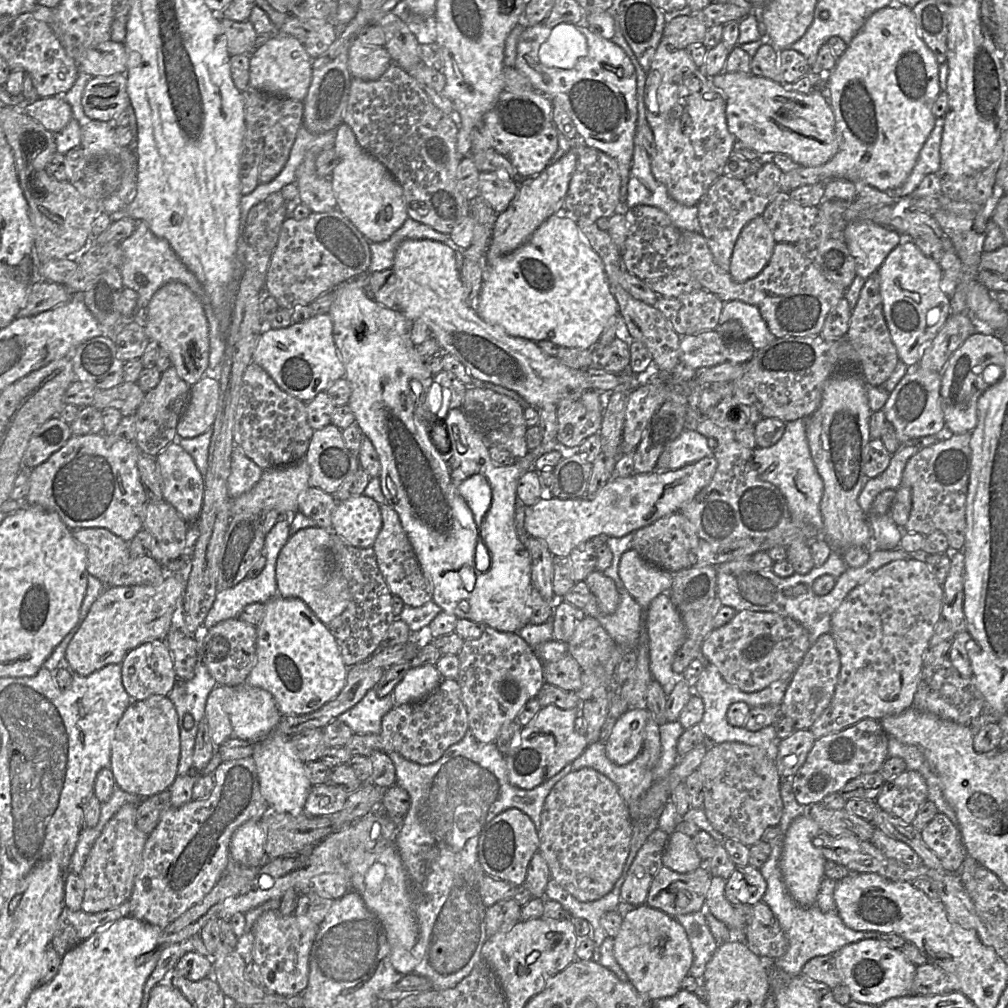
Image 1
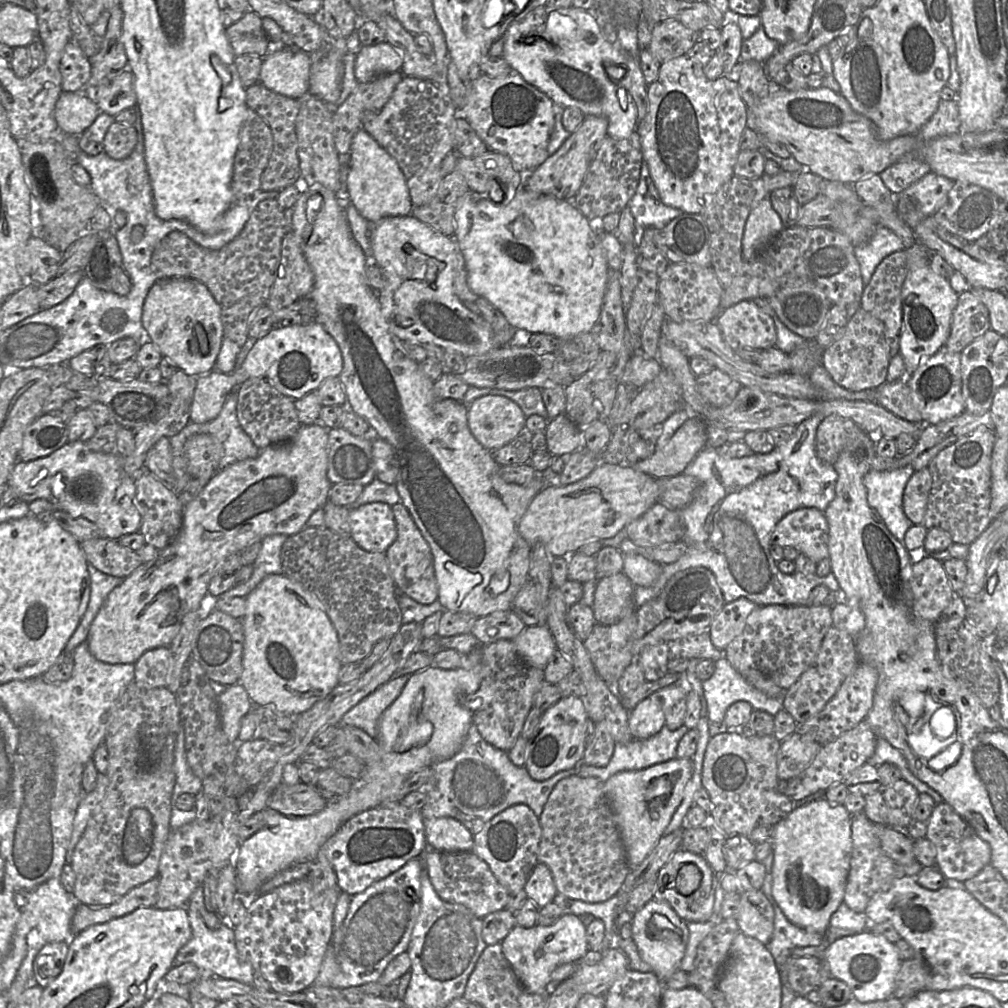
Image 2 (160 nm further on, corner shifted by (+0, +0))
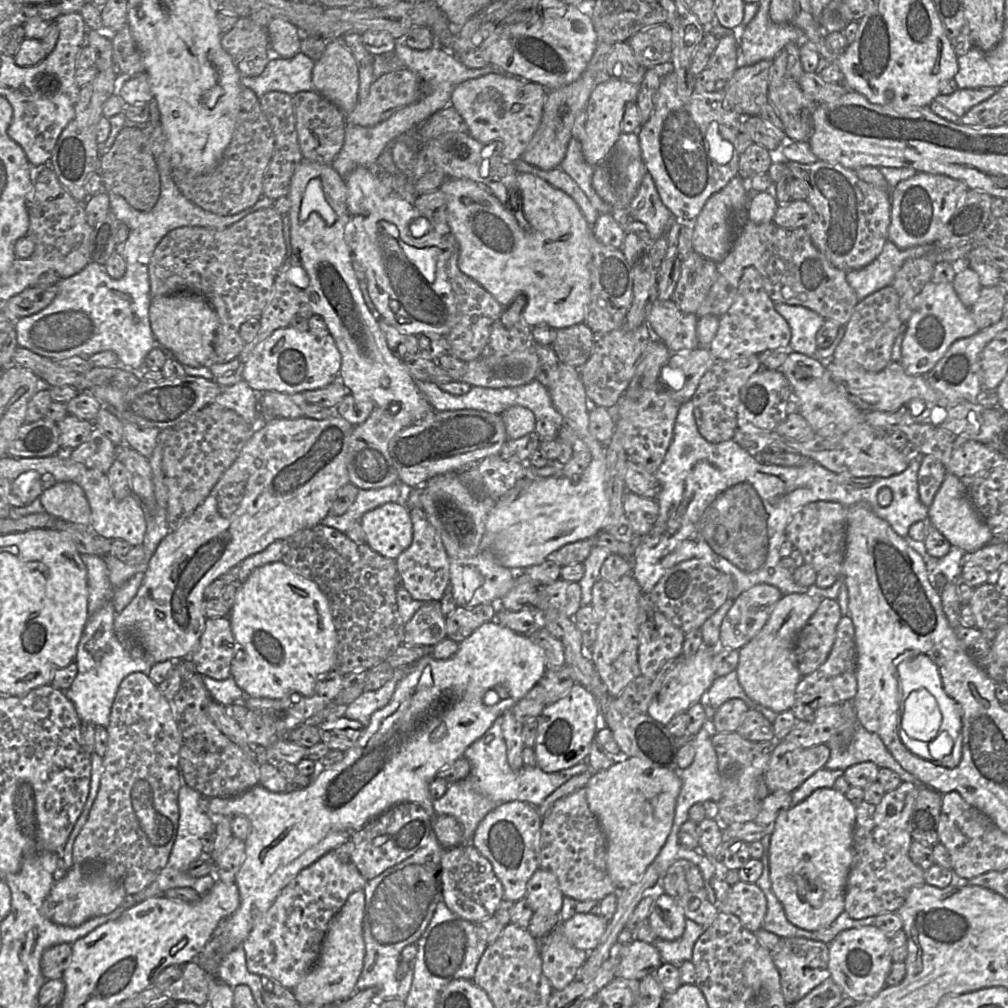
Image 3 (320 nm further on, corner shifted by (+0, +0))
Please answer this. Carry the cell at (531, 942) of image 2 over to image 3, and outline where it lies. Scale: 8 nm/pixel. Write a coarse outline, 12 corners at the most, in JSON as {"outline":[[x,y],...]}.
{"outline":[[590,913],[560,922],[575,947],[594,950],[608,922]]}

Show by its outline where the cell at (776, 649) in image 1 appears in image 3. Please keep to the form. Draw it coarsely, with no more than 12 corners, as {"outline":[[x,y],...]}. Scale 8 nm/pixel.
{"outline":[[823,598],[800,631],[795,655],[802,677],[822,665],[842,614]]}

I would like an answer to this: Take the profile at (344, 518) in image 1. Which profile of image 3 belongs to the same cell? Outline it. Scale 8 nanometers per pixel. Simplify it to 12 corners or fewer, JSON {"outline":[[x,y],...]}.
{"outline":[[404,501],[362,516],[366,544],[396,560],[412,543]]}

